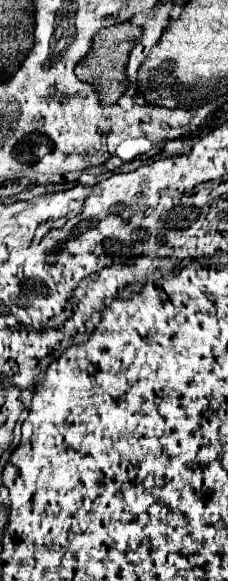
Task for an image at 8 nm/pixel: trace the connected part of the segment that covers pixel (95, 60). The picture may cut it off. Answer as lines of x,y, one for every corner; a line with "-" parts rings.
123,22
123,24
115,24
109,28
103,28
93,42
93,48
89,52
89,56
85,56
85,60
81,60
75,68
75,74
79,80
83,82
93,82
97,86
97,90
101,92
101,102
111,106
117,104
117,100
125,94
127,90
127,60
129,60
129,44
125,44
125,40
121,38
133,38
133,46
139,42
143,34
141,26
135,26
131,22

